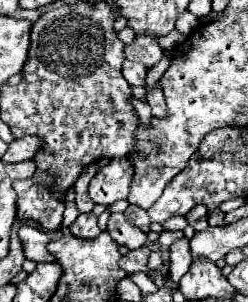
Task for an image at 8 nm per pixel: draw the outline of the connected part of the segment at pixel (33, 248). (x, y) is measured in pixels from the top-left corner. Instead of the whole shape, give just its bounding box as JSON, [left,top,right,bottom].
[17,224,55,264]

